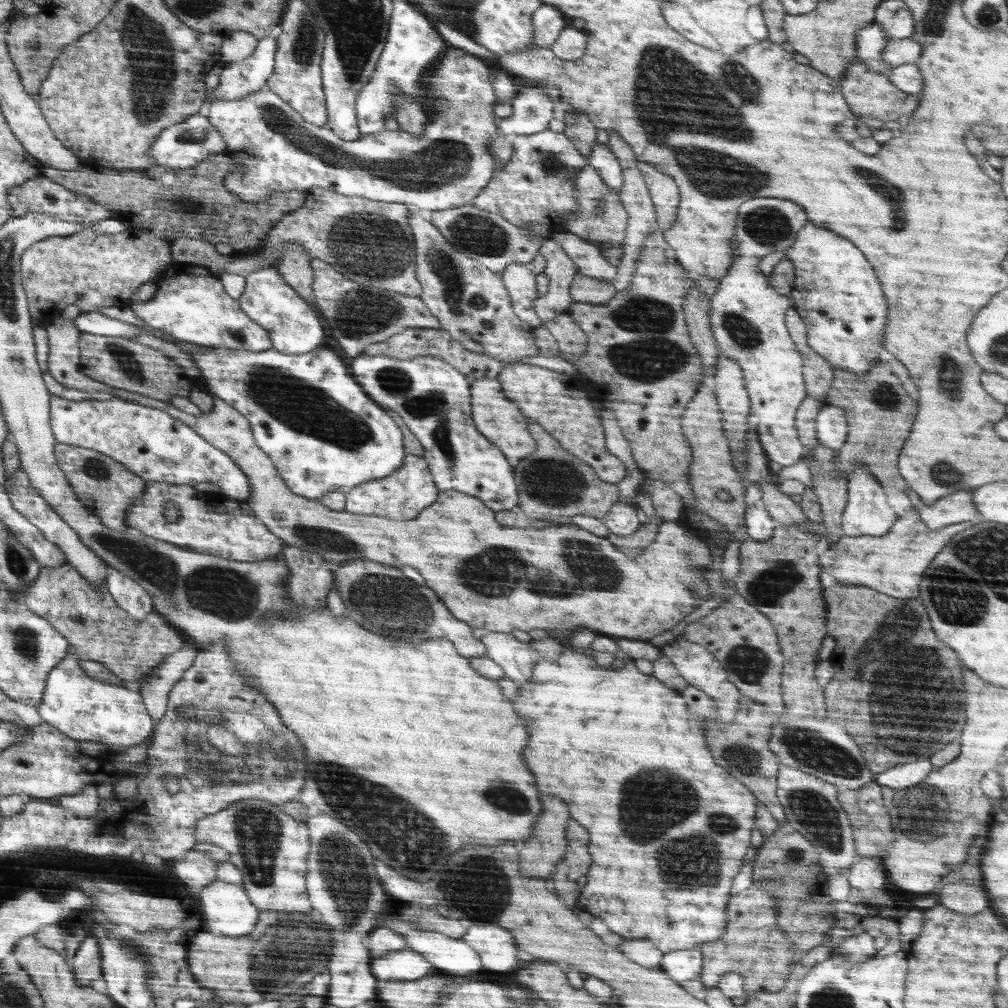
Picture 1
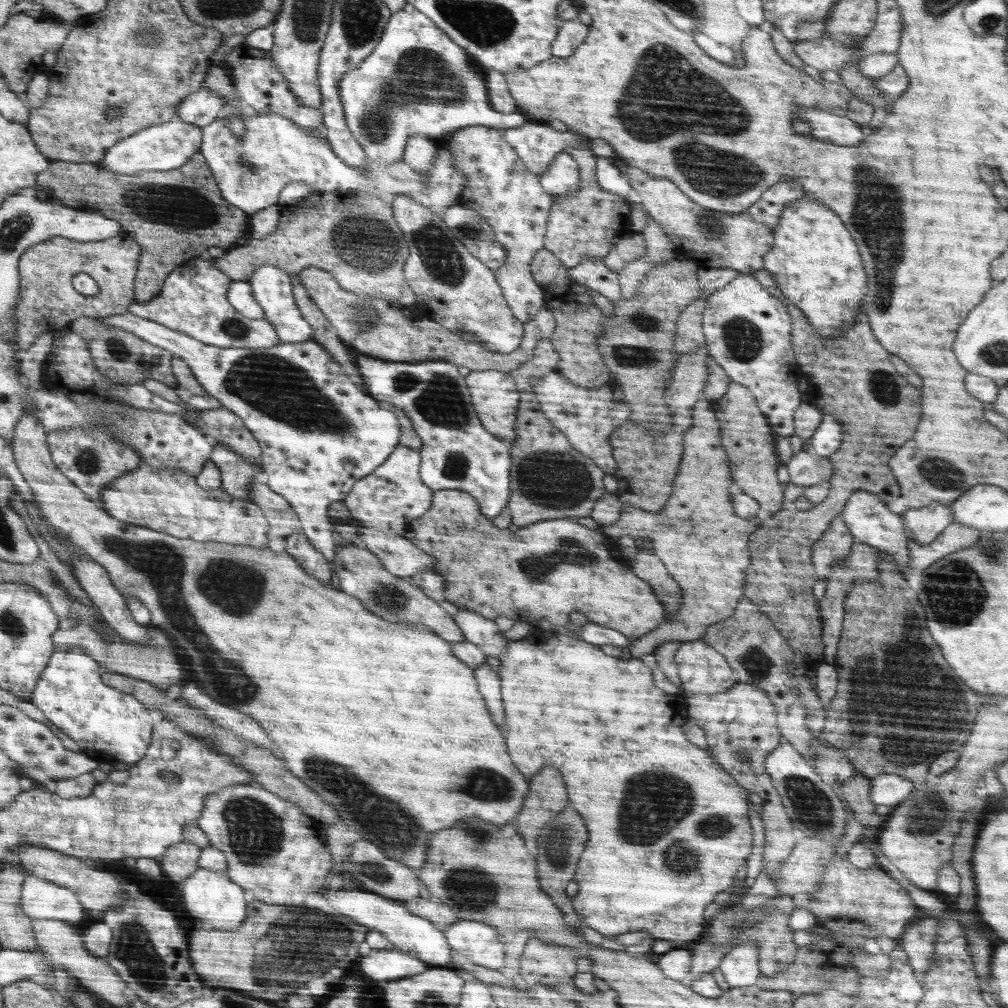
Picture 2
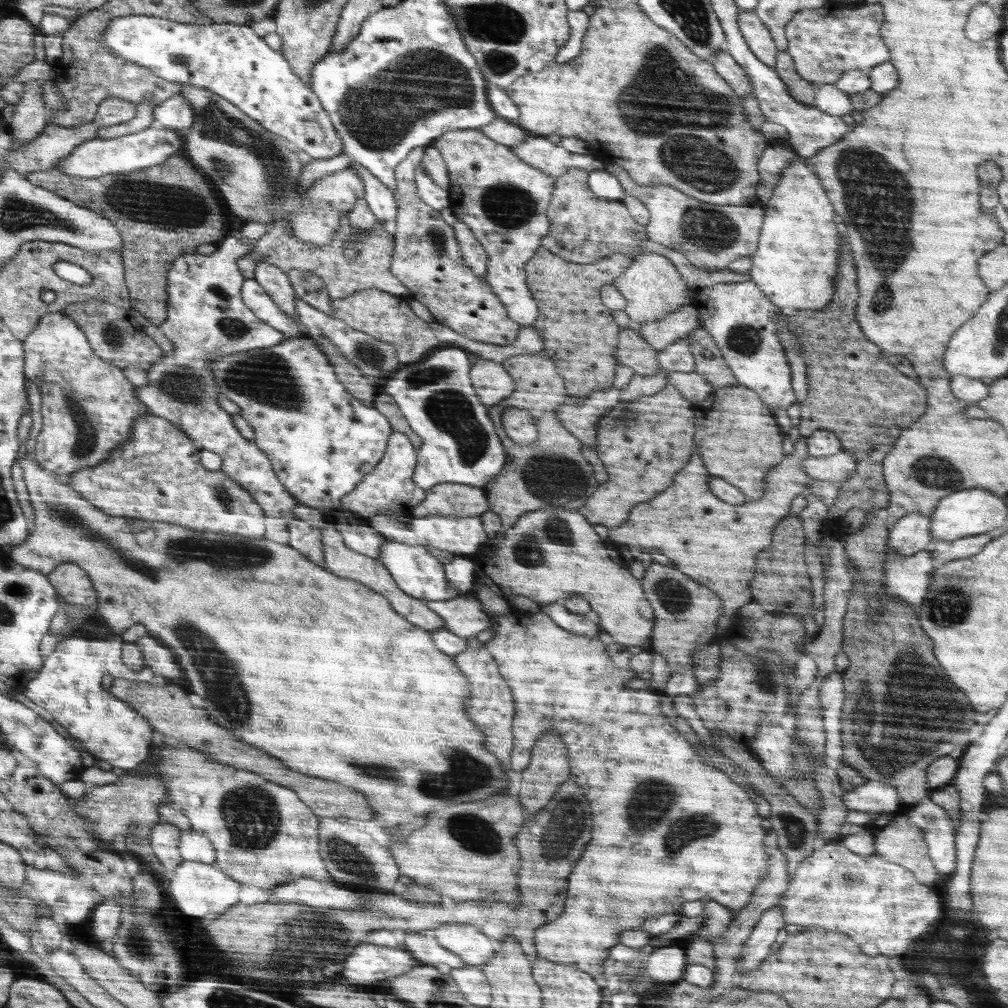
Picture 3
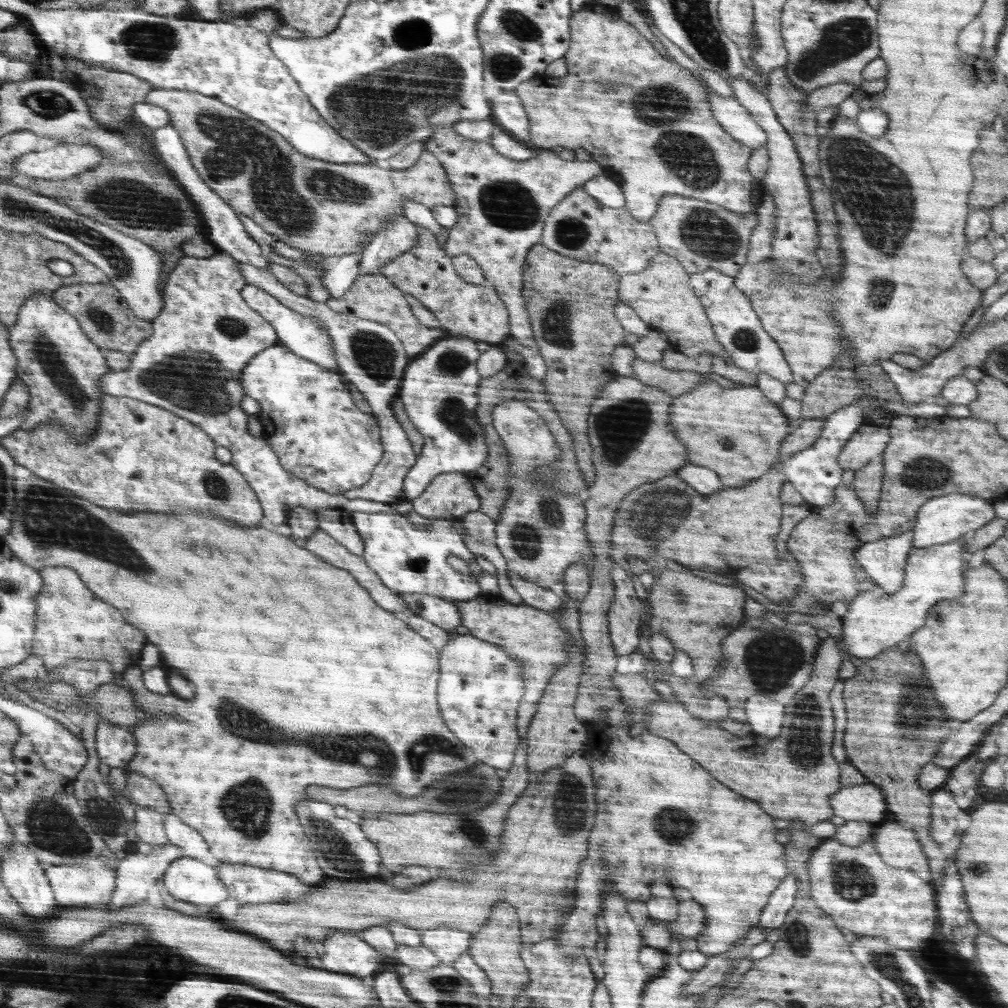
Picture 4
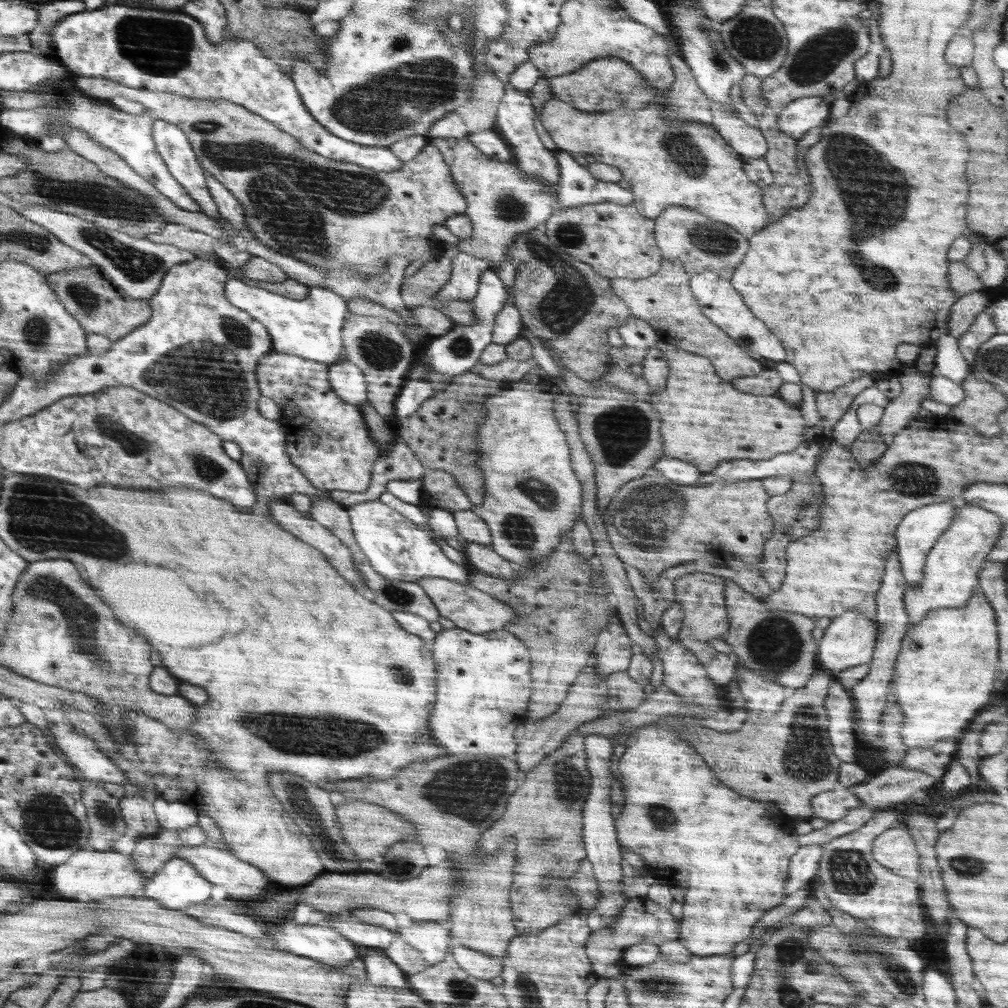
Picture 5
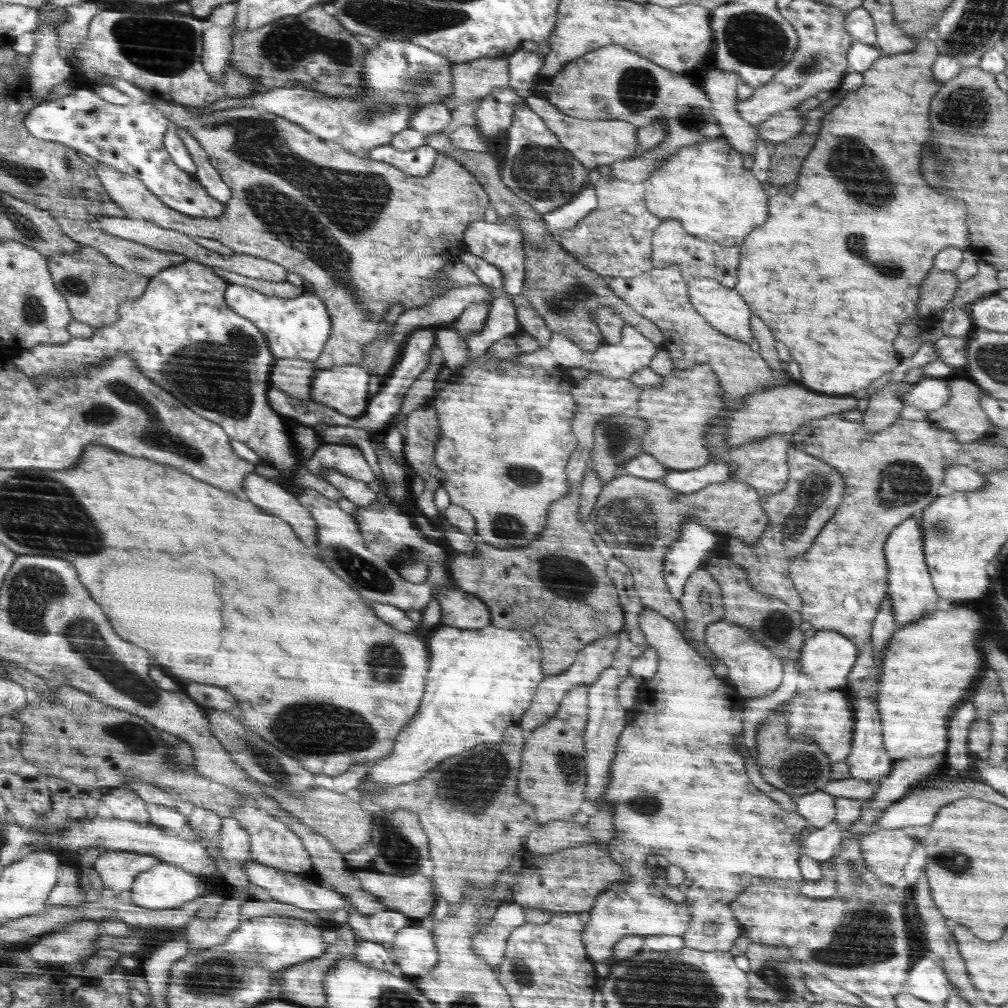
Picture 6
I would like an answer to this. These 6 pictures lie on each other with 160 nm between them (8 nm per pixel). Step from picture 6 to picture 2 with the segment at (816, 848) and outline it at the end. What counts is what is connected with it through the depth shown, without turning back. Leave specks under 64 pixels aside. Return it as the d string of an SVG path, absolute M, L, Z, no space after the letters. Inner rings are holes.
M744 941L721 958L720 972L731 988L744 988L758 983L761 976L758 966L758 945Z

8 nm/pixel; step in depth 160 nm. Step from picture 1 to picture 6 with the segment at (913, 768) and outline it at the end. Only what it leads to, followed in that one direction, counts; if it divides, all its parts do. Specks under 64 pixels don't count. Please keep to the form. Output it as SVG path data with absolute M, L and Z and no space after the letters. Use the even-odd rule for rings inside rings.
M822 790L802 796L791 796L796 802L796 810L810 824L811 828L820 828L835 820L835 797Z

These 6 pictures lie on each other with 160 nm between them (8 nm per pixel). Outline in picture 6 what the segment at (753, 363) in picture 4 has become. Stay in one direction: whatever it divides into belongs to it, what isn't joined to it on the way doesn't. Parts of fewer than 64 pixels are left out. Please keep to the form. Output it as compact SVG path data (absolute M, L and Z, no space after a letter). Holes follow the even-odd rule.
M697 278L691 281L691 301L722 334L748 344L754 339L750 328L752 311L736 290L720 285L714 278Z

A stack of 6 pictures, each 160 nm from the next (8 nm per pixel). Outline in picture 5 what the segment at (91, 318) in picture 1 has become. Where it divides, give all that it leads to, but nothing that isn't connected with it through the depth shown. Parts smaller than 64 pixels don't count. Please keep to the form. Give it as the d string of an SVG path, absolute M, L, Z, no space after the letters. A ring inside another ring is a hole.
M272 351L265 354L257 368L261 396L271 398L285 410L286 405L294 405L299 412L295 418L281 415L280 421L291 427L288 434L288 454L299 469L307 475L312 485L322 491L344 490L345 493L364 493L371 485L374 464L379 460L378 443L371 436L364 414L358 406L350 405L335 393L330 383L330 370L326 364L308 360L293 354Z

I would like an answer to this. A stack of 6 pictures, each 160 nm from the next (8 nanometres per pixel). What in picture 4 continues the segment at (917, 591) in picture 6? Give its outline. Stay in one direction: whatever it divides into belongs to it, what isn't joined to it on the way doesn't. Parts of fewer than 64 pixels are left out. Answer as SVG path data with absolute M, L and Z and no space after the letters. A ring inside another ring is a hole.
M955 493L932 498L918 509L916 524L912 529L912 546L914 549L922 549L952 542L962 536L967 536L996 519L997 515L993 509L993 504L989 500L978 496Z

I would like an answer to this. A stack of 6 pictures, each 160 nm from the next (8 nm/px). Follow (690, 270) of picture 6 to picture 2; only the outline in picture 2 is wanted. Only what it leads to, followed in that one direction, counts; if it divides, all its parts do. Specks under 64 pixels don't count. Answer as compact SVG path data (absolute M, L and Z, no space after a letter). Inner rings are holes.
M628 167L624 175L643 210L657 222L674 248L688 262L695 262L702 269L733 268L746 276L763 269L763 258L774 242L773 234L769 234L766 225L754 222L746 212L726 214L710 209L708 216L708 209L689 199L674 181L654 178L642 168Z

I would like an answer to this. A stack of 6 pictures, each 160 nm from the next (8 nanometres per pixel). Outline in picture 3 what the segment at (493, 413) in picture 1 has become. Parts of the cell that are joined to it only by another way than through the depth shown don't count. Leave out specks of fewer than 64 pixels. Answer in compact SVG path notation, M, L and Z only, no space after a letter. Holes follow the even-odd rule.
M479 358L471 365L473 386L486 408L515 392L515 381L499 362Z

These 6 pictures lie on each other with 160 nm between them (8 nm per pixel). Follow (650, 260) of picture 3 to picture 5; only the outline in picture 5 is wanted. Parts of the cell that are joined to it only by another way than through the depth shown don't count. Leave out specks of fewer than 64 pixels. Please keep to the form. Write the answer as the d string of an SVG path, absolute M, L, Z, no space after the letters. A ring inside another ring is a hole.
M663 259L660 268L646 278L611 278L612 291L627 303L633 316L645 320L654 328L660 341L711 359L717 375L729 383L742 377L760 374L763 366L757 358L742 350L703 313L699 304L696 304L697 298L692 296L691 286L688 286L690 283L690 275L684 272L678 259Z

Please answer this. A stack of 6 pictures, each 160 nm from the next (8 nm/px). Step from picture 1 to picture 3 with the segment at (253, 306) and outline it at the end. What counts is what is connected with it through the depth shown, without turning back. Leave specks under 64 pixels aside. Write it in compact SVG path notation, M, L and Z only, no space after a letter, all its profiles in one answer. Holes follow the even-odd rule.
M258 261L254 279L260 283L260 286L264 287L268 296L272 297L276 304L304 330L303 324L297 320L295 311L296 292L286 271L272 263Z

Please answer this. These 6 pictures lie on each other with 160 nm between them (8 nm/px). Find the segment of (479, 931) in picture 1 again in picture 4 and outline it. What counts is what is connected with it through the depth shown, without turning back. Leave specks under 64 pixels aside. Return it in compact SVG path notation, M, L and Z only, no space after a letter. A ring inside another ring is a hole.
M439 926L422 931L421 945L430 950L440 958L440 962L450 964L454 962L460 954L468 953L471 946L471 933L460 932L458 928L446 928Z

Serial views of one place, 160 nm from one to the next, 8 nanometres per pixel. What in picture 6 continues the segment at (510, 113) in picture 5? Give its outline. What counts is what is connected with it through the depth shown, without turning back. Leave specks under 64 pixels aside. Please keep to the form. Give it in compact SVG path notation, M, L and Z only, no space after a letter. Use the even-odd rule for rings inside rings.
M517 102L513 122L508 129L506 154L499 172L512 194L529 204L533 212L540 216L570 202L590 176L590 171L559 143L559 139L548 128L544 118L532 109L532 102Z

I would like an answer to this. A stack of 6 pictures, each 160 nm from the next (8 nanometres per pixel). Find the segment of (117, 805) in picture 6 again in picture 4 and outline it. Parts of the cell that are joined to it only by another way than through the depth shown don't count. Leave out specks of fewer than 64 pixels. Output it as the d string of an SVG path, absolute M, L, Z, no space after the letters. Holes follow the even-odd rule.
M136 806L133 830L134 836L142 845L163 847L169 841L166 827L163 825L163 814L150 807Z

